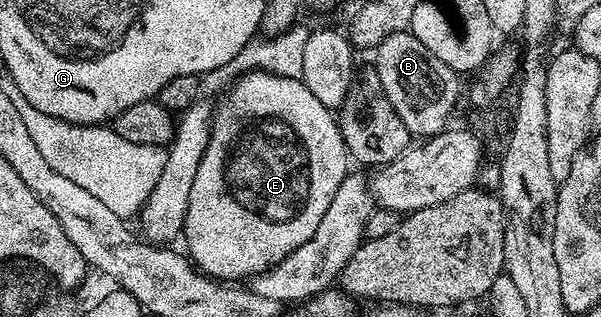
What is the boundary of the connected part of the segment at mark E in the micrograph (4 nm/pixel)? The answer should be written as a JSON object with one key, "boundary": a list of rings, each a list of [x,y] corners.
{"boundary":[[[247,72],[240,78],[243,79],[232,88],[227,103],[220,110],[218,107],[214,111],[209,148],[205,150],[205,156],[201,158],[201,168],[197,168],[197,177],[193,180],[193,188],[189,192],[189,208],[182,233],[182,237],[187,238],[188,251],[186,250],[186,253],[190,261],[202,273],[216,280],[243,280],[239,278],[250,280],[257,274],[271,270],[281,260],[285,260],[285,256],[301,248],[301,244],[305,244],[309,236],[317,232],[317,224],[321,224],[321,216],[325,216],[329,204],[333,204],[333,196],[337,188],[341,188],[341,180],[345,180],[345,176],[349,173],[347,145],[339,130],[336,115],[329,108],[325,108],[325,104],[321,104],[321,100],[317,100],[317,96],[309,92],[309,88],[305,88],[302,80],[262,72]]]}

